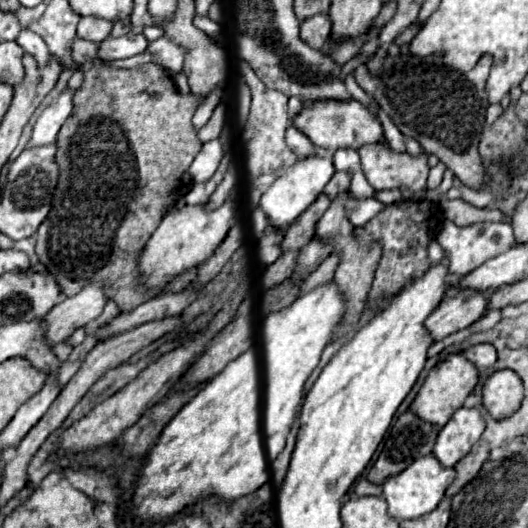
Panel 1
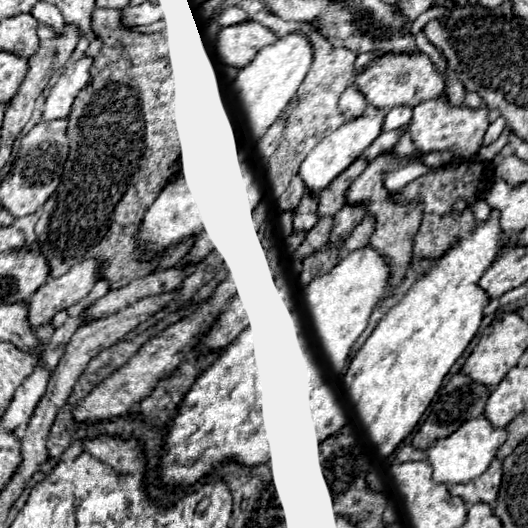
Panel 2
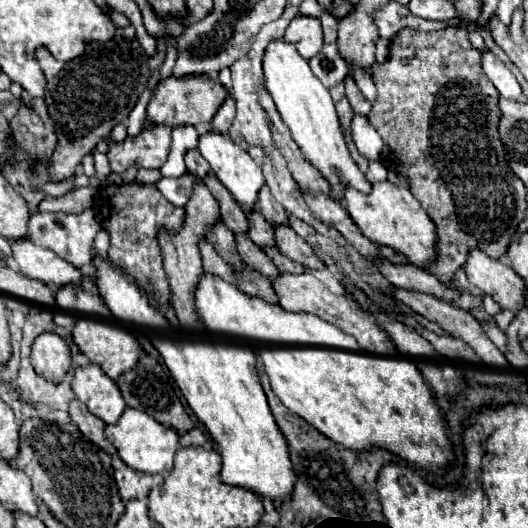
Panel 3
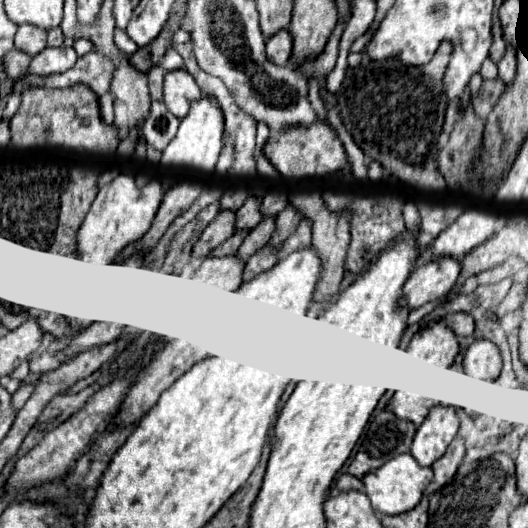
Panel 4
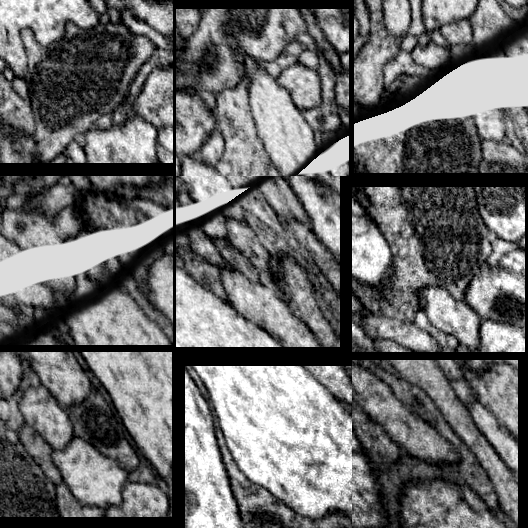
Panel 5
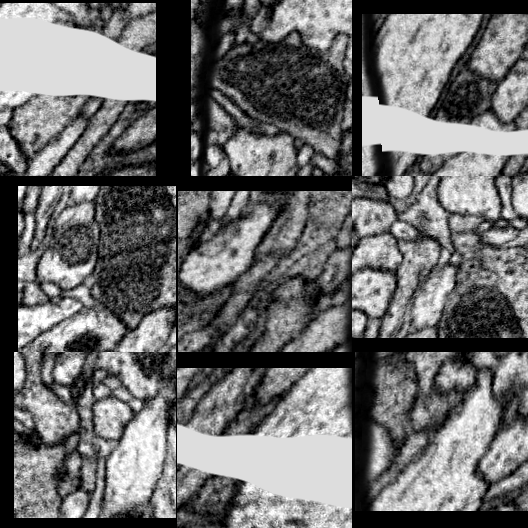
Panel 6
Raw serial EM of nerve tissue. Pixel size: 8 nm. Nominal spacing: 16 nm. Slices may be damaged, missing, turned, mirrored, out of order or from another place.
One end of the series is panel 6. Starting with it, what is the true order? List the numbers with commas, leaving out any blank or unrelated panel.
6, 5, 2, 1, 3, 4

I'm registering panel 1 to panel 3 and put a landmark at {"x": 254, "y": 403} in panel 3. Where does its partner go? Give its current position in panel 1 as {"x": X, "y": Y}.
{"x": 304, "y": 460}

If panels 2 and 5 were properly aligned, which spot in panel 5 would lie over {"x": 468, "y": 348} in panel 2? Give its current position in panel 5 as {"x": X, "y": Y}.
{"x": 85, "y": 365}

